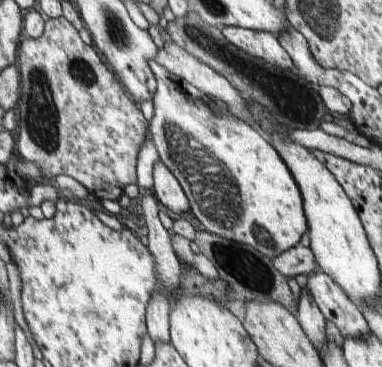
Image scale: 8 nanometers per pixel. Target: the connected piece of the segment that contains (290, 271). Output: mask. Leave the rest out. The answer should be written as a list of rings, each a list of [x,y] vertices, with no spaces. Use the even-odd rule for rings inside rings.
[[[300,243],[286,250],[285,253],[278,254],[272,261],[275,268],[287,278],[299,279],[302,276],[310,275],[316,266],[312,250]]]

